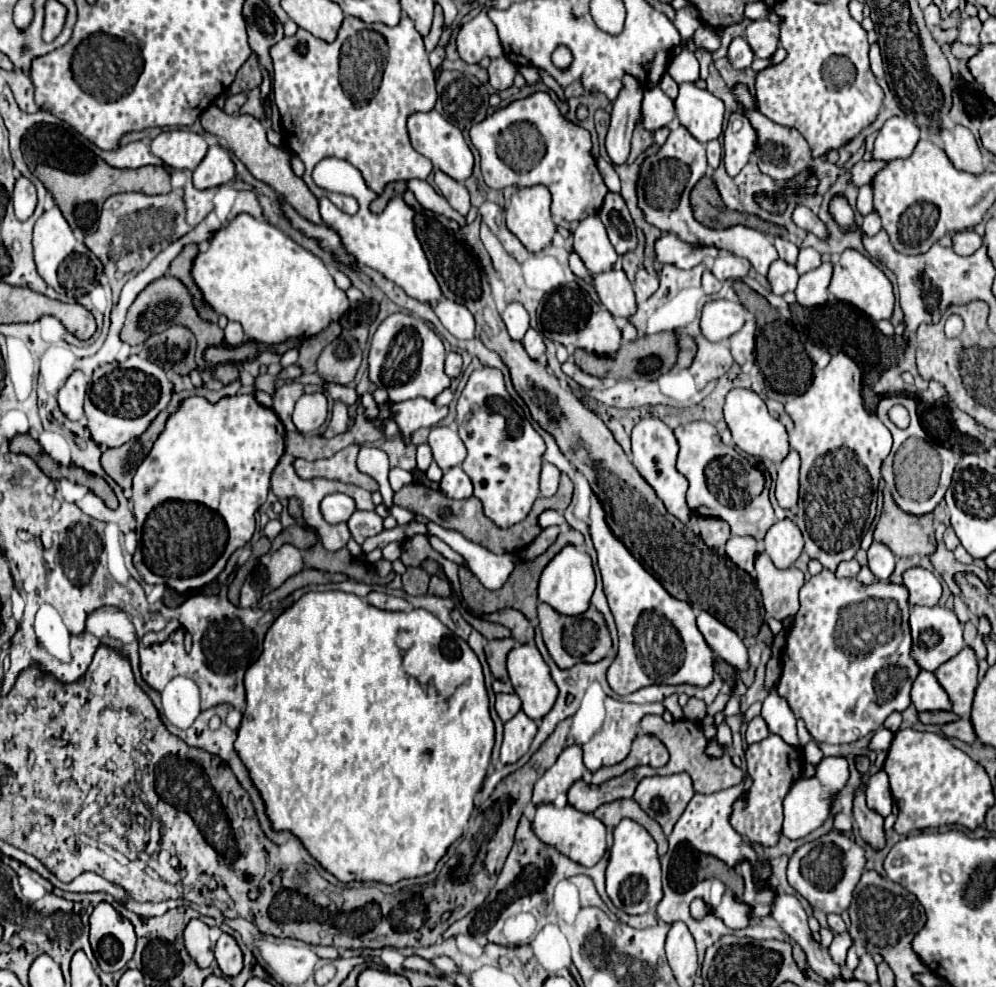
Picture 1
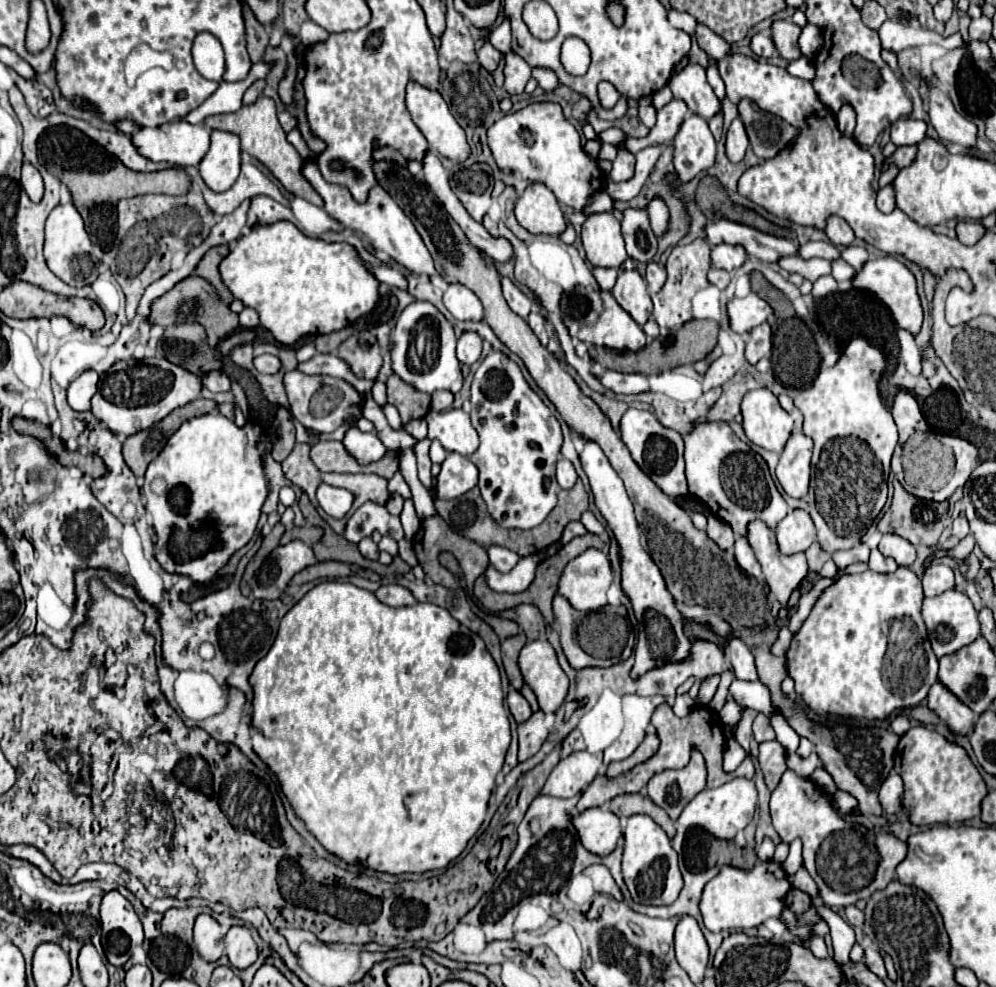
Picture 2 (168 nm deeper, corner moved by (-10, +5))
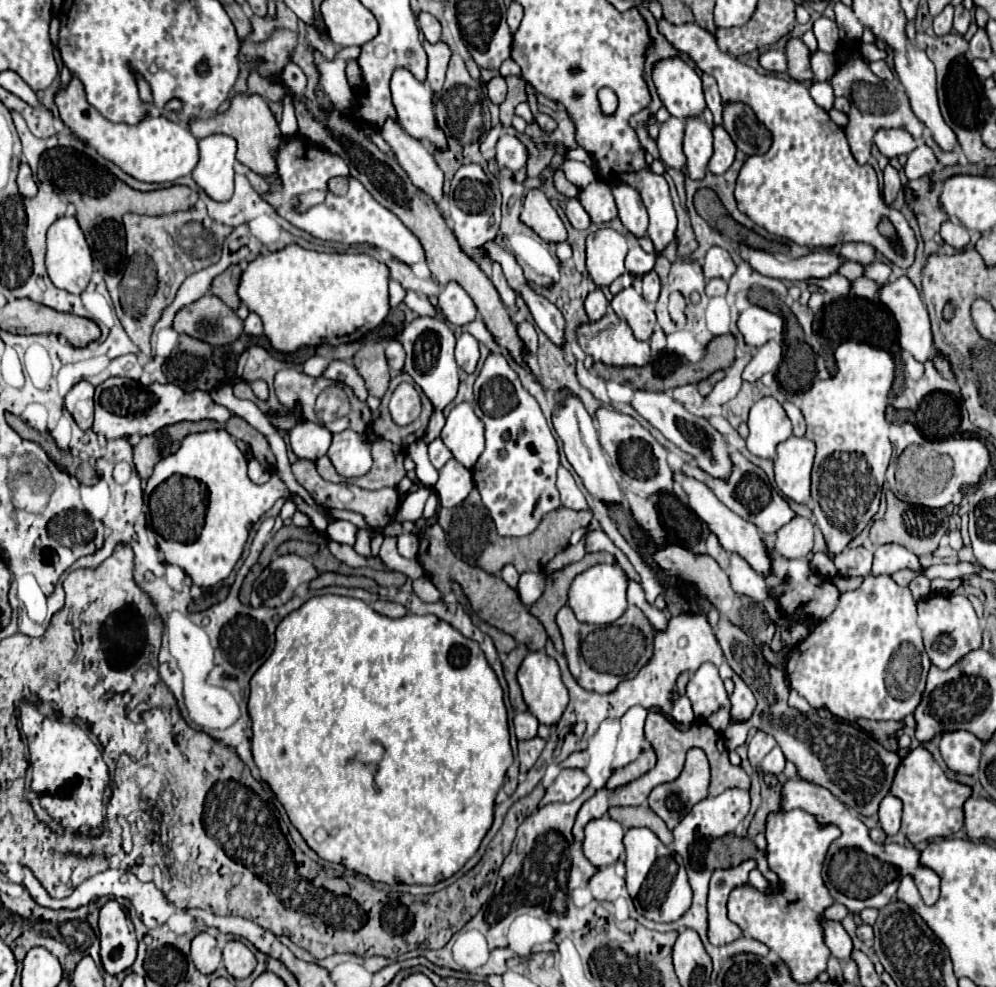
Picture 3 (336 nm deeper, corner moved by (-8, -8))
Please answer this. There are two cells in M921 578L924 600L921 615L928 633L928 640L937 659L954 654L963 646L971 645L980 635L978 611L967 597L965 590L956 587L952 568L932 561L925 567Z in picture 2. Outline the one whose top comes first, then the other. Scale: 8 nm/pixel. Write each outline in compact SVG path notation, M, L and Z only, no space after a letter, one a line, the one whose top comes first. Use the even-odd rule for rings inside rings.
M932 561L925 568L921 578L924 597L939 596L946 590L952 590L956 587L953 570L948 565Z
M954 588L935 597L924 597L921 609L922 620L928 633L928 640L937 659L954 654L963 646L971 645L980 635L978 611L967 597L965 590Z

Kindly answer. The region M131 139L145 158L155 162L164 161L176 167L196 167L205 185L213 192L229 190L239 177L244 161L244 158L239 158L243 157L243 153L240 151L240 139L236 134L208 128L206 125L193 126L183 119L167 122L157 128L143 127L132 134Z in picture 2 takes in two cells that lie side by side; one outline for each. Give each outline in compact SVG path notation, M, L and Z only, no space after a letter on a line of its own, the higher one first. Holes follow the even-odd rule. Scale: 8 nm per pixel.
M178 119L167 122L157 128L143 127L131 135L131 139L138 147L141 155L155 162L164 161L176 167L198 167L210 148L212 128L193 126L193 124Z
M212 129L210 148L197 167L205 185L213 192L224 192L239 177L244 161L240 139L236 134Z

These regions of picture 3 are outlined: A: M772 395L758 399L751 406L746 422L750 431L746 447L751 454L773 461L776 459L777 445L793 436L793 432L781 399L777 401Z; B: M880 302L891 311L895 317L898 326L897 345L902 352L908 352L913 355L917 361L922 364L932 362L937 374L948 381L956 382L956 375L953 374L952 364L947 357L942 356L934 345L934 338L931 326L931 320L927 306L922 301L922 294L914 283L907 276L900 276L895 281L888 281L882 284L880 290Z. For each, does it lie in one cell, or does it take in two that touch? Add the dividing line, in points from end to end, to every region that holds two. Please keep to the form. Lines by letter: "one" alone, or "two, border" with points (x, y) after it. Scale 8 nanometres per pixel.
A: one
B: one

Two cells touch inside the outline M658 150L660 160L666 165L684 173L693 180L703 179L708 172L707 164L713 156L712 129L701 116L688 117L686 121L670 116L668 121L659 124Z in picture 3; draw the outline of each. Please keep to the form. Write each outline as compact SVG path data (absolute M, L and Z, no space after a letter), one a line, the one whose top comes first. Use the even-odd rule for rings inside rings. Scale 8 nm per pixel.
M670 116L668 121L659 124L658 150L660 160L666 165L679 171L687 167L682 142L684 140L685 121Z
M701 116L688 117L685 121L682 149L687 159L684 173L693 180L703 179L707 164L713 156L712 129Z

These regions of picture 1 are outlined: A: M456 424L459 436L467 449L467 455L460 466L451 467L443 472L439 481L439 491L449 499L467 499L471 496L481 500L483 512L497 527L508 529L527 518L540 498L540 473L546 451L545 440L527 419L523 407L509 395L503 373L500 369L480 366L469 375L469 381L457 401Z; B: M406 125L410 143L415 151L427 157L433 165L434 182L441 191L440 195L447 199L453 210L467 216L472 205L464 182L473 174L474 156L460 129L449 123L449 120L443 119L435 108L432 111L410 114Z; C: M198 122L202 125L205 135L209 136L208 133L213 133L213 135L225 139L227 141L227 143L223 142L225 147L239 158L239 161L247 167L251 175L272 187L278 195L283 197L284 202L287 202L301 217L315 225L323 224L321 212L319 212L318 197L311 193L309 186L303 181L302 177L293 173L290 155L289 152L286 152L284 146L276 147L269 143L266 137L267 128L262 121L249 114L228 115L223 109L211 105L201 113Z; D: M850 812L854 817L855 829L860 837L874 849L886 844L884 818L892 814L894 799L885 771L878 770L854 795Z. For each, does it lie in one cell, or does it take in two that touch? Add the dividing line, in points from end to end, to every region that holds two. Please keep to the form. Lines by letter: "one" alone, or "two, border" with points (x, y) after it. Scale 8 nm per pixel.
A: two, border (460, 466), (471, 481), (473, 495)
B: two, border (435, 170), (439, 168), (450, 177), (463, 182)
C: one
D: two, border (866, 784), (864, 788), (865, 803), (883, 818)

